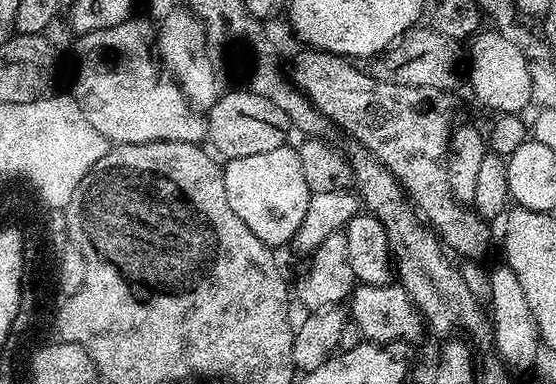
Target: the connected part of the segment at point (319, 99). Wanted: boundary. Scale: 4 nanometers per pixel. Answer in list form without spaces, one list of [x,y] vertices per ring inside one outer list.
[[[309,47],[303,48],[301,51],[303,53],[296,54],[294,62],[291,63],[290,69],[288,68],[288,77],[294,88],[301,90],[331,123],[335,126],[342,125],[343,131],[351,133],[351,135],[358,140],[357,144],[361,146],[361,148],[368,150],[381,165],[388,167],[388,171],[397,179],[399,185],[405,192],[405,196],[412,202],[414,209],[421,214],[425,224],[437,234],[443,246],[445,246],[451,254],[459,253],[462,259],[482,259],[482,256],[486,253],[486,248],[490,245],[491,222],[477,213],[469,204],[458,201],[456,195],[452,195],[452,187],[448,184],[446,148],[450,142],[450,130],[456,121],[456,118],[454,118],[454,105],[450,102],[451,94],[445,89],[437,89],[436,87],[408,87],[407,85],[397,85],[396,83],[384,83],[380,79],[371,77],[369,72],[362,70],[361,73],[360,70],[353,69],[353,67],[350,66],[353,64],[345,57],[339,57],[332,53],[323,53],[321,49],[311,49]]]

